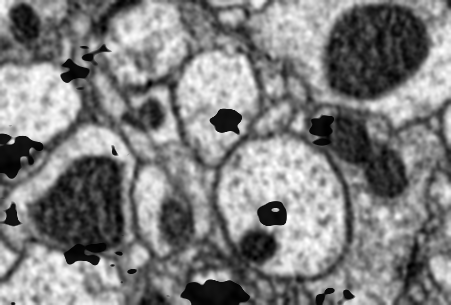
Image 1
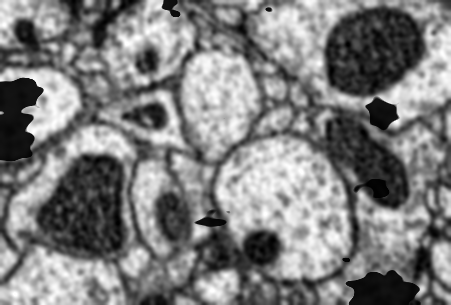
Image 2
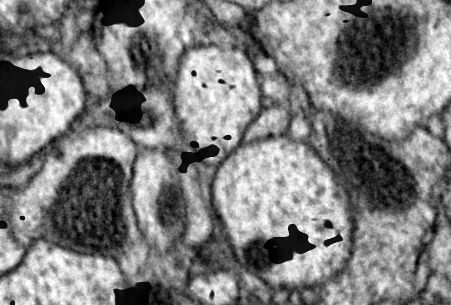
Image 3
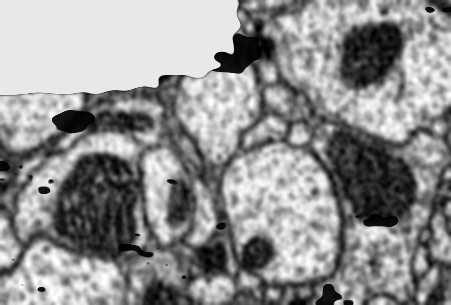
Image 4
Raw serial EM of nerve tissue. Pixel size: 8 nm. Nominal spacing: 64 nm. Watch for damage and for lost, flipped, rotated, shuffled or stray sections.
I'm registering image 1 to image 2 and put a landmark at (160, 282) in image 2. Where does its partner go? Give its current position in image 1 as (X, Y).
(159, 278)

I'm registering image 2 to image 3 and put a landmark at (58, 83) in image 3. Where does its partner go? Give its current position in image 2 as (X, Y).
(57, 88)

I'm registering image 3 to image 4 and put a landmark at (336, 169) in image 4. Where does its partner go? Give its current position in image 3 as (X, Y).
(338, 170)

